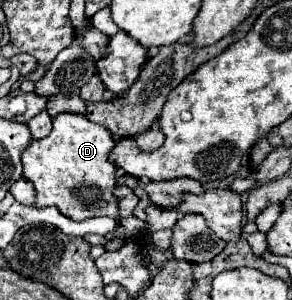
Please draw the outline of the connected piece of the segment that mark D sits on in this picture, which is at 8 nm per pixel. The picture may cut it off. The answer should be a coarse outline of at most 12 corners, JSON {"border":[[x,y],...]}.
{"border":[[59,113],[21,153],[33,207],[117,219],[111,133]]}

